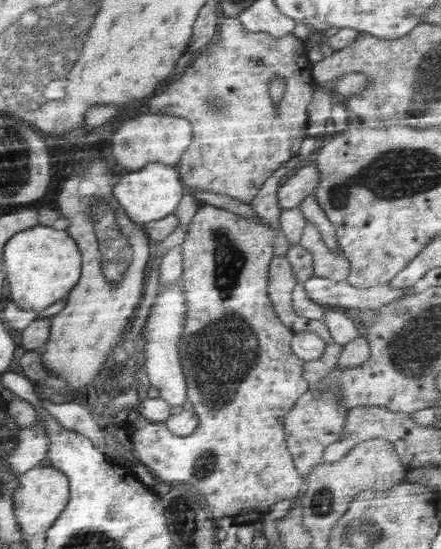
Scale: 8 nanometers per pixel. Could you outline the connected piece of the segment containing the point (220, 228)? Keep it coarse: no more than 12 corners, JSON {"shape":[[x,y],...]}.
{"shape":[[283,164],[184,247],[187,436],[128,427],[214,518],[296,499],[311,386],[268,297]]}

